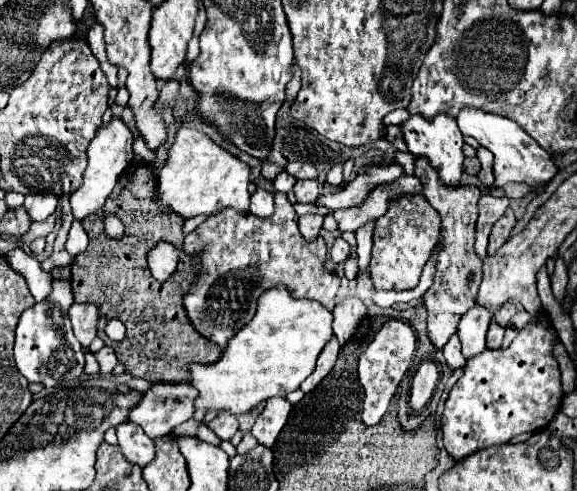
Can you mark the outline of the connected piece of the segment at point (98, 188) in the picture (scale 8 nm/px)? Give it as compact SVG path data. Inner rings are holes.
M111 117L111 121L107 125L101 125L97 135L91 139L87 151L89 151L89 165L83 173L83 185L71 195L71 209L75 219L85 219L91 213L99 213L101 215L101 207L105 203L105 199L109 197L109 193L113 191L121 171L131 163L133 159L133 133L129 129L129 125L121 119L121 117Z

